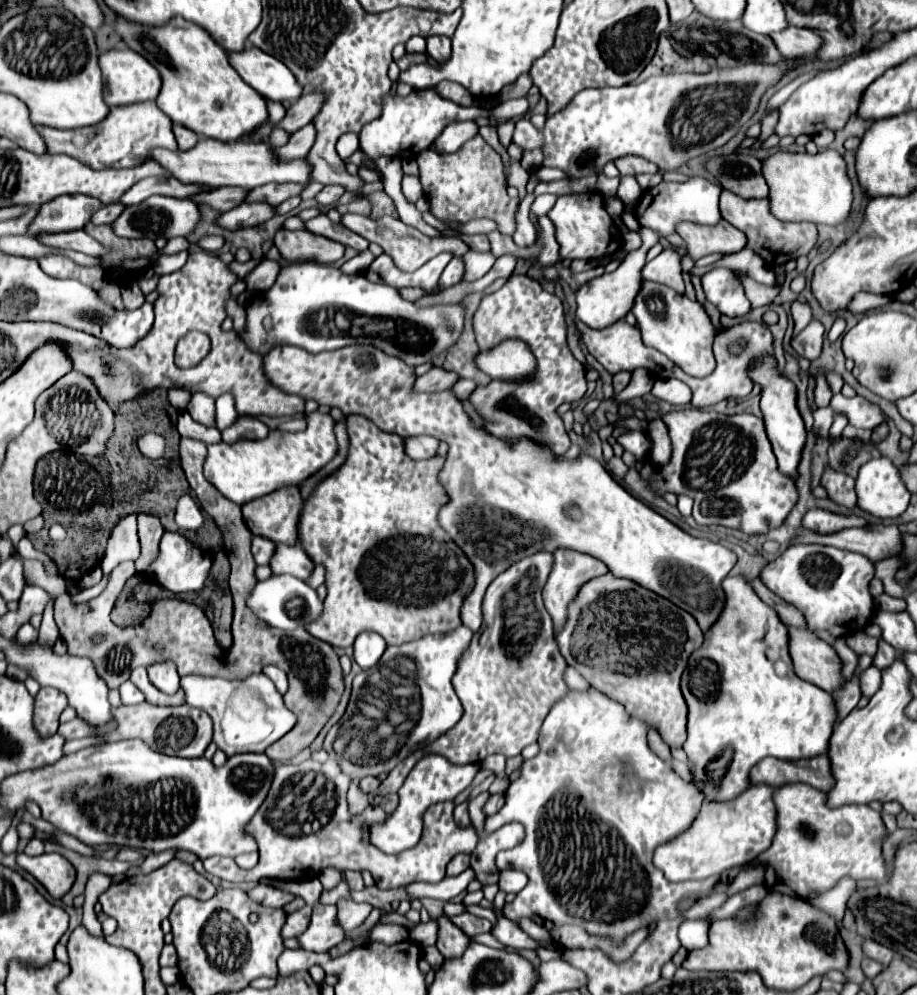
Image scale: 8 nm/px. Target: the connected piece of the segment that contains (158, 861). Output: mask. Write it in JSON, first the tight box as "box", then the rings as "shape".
{"box":[142,851,176,873],"shape":[[[164,851],[164,853],[150,853],[144,863],[142,863],[142,873],[150,873],[162,865],[166,865],[172,857],[174,857],[176,851]]]}

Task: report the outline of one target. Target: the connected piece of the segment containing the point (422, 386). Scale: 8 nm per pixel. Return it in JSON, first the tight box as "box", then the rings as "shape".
{"box":[414,369,458,393],"shape":[[[430,369],[426,375],[418,377],[416,383],[414,383],[414,391],[416,393],[436,393],[436,391],[444,391],[448,387],[452,387],[454,383],[458,381],[458,375],[456,373],[448,373],[444,369]]]}

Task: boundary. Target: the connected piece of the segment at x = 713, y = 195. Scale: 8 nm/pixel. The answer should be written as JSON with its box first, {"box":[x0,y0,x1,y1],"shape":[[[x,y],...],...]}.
{"box":[636,177,722,239],"shape":[[[692,177],[686,183],[666,183],[652,187],[646,191],[644,197],[640,197],[636,205],[636,219],[642,227],[656,231],[662,239],[676,233],[676,225],[682,221],[692,221],[700,225],[716,225],[722,215],[718,211],[718,197],[722,193],[722,187],[716,183],[704,179],[704,177]]]}

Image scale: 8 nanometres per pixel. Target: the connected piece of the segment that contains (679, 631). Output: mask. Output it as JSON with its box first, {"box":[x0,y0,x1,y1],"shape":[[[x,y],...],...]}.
{"box":[556,573,704,747],"shape":[[[612,573],[594,577],[580,587],[578,595],[568,605],[566,625],[556,635],[560,653],[564,655],[564,659],[568,659],[570,667],[574,667],[584,679],[588,679],[594,689],[622,703],[632,717],[656,727],[670,747],[682,747],[686,739],[686,703],[680,691],[680,677],[686,669],[688,657],[702,647],[702,641],[704,635],[690,613],[682,611],[654,591],[644,589],[630,579],[618,579]]]}

